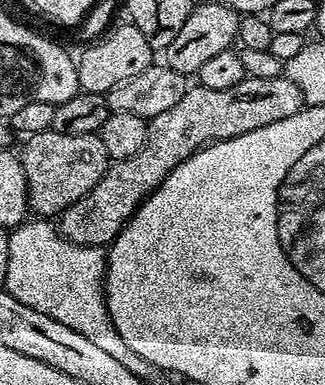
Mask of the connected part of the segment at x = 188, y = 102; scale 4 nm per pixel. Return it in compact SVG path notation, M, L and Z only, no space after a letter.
M285 74L265 79L245 77L230 89L189 86L171 109L148 120L146 141L134 157L115 160L102 181L98 181L86 197L78 197L70 209L59 215L60 234L78 245L107 248L116 240L142 201L146 201L154 189L158 189L158 185L162 185L162 181L166 181L166 177L182 165L182 161L212 143L242 137L242 133L262 129L262 125L274 125L274 121L286 121L286 117L294 117L294 113L303 111L305 106L302 89L298 89L298 85L294 85L294 81L290 81Z

